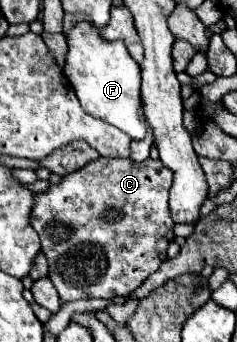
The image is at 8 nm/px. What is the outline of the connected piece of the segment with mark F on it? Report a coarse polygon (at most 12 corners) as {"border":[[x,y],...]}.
{"border":[[86,21],[68,33],[64,75],[86,113],[132,139],[140,65]]}

